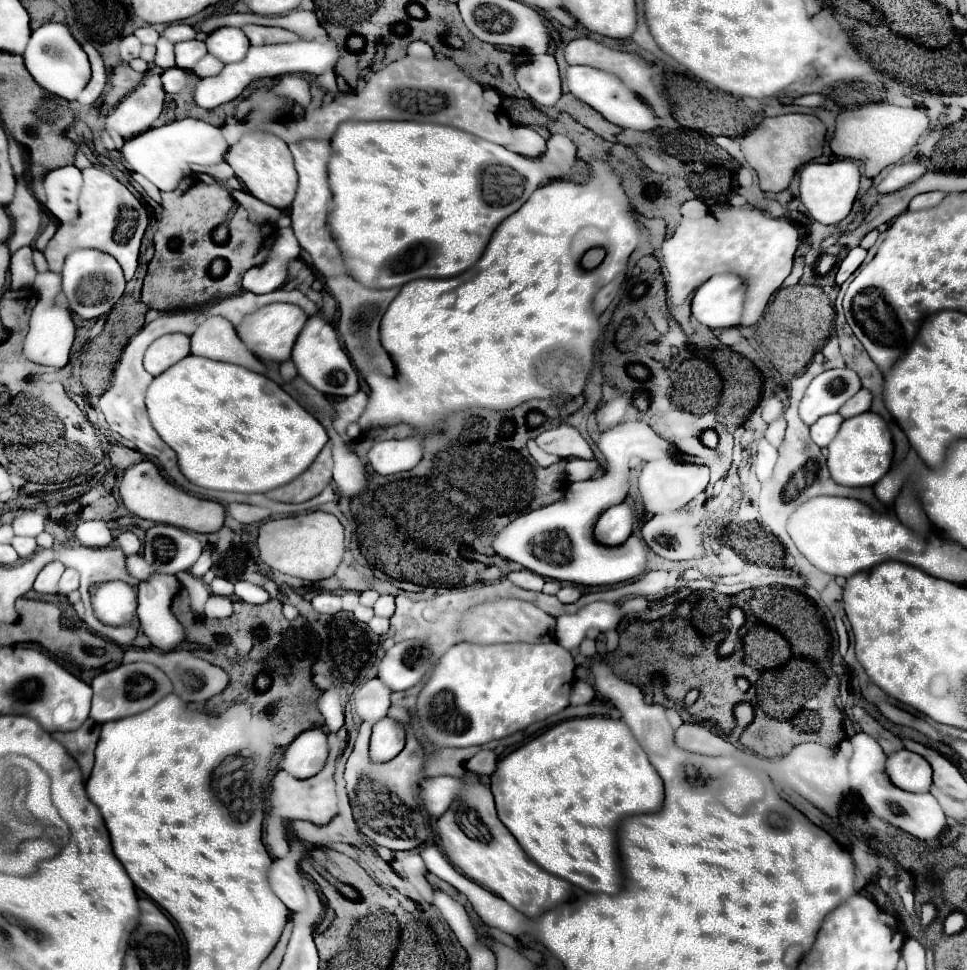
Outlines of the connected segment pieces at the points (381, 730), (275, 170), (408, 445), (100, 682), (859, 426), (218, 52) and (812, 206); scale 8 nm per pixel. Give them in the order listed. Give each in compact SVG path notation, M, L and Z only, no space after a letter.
M385 717L383 721L375 723L369 747L369 755L375 763L391 761L403 751L403 747L405 747L405 731L397 721Z
M247 131L225 155L225 161L233 167L235 175L245 183L245 189L277 207L277 209L289 209L293 197L295 197L295 189L297 189L297 173L293 167L293 157L291 151L287 147L287 143L267 131Z
M421 437L403 439L403 441L377 441L369 453L369 465L379 475L393 475L413 469L423 455Z
M131 663L131 665L119 665L117 669L99 673L93 683L93 705L91 705L91 719L97 723L117 721L129 715L137 715L141 711L147 711L157 701L161 701L165 695L171 693L171 681L169 677L151 663Z
M867 411L857 417L845 419L837 437L827 447L827 467L835 483L845 487L869 487L875 485L891 467L893 441L891 431L881 415Z
M221 27L213 31L207 41L207 51L215 55L223 63L237 63L247 55L249 41L241 29L235 27Z
M851 159L833 161L827 165L807 163L799 169L801 201L807 207L809 215L823 225L837 223L837 217L839 217L839 221L843 221L851 211L857 191L859 191L859 167Z

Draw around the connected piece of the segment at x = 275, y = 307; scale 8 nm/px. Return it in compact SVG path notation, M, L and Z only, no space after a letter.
M271 303L263 309L257 309L251 313L251 317L243 317L241 325L237 325L237 335L245 343L245 347L257 357L257 359L271 359L277 363L283 363L291 357L291 349L295 345L297 335L301 333L303 325L307 321L307 315L297 305L289 303Z

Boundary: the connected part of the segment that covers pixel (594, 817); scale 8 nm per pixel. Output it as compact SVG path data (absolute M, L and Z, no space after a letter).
M581 717L553 725L499 761L491 775L491 791L499 819L539 867L589 893L609 895L617 893L623 883L615 845L617 819L623 817L623 813L655 811L663 803L663 781L649 763L647 753L631 729L621 719L611 717Z

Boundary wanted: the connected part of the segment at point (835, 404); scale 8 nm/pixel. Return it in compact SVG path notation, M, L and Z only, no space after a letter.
M829 369L817 375L805 391L799 415L805 425L813 425L819 417L837 413L839 407L861 389L861 379L851 369Z

